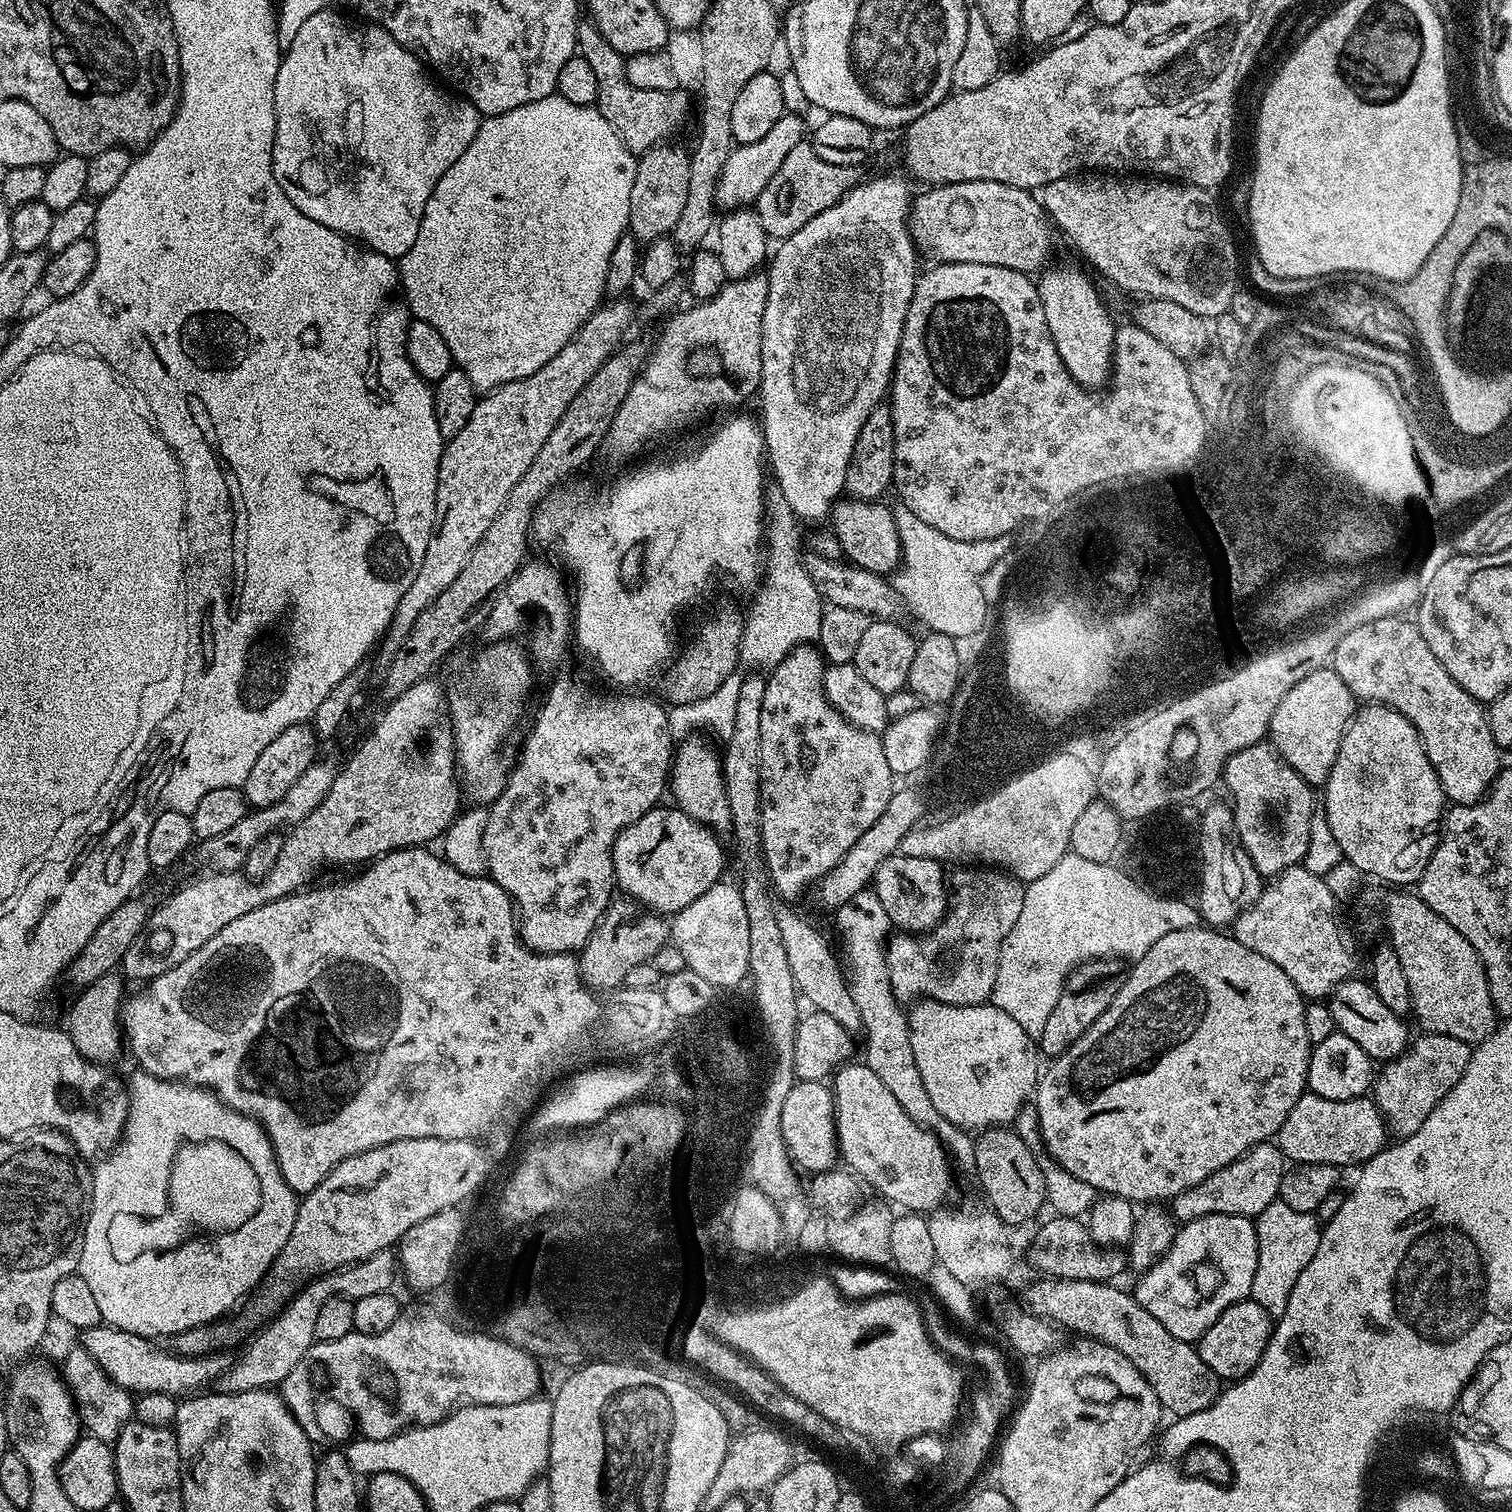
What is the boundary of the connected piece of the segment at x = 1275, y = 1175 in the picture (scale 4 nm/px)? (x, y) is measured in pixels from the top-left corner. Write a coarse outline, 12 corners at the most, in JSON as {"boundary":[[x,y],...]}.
{"boundary":[[1255,1144],[1170,1201],[1173,1220],[1255,1218],[1279,1197],[1286,1157]]}

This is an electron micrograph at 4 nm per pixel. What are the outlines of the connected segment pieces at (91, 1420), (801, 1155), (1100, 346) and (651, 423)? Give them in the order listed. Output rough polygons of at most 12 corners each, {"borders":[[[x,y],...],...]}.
{"borders":[[[83,1346],[62,1375],[87,1435],[114,1442],[133,1419],[133,1393]],[[801,1080],[782,1106],[782,1138],[797,1169],[837,1163],[836,1101]],[[1080,268],[1039,273],[1046,326],[1070,378],[1100,390],[1117,321]],[[767,275],[669,315],[602,445],[760,391]]]}

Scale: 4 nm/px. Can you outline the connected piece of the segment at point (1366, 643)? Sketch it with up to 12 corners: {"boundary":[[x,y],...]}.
{"boundary":[[1400,614],[1350,630],[1330,666],[1415,726],[1453,805],[1502,767],[1485,705]]}

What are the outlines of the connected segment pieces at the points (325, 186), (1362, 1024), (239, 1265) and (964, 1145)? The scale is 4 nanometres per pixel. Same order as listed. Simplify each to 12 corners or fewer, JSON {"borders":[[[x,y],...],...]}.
{"borders":[[[311,15],[272,173],[399,258],[480,111],[379,24]],[[1367,979],[1327,997],[1338,1031],[1373,1062],[1401,1056],[1405,1021]],[[137,1071],[78,1274],[105,1325],[231,1313],[300,1206],[259,1120]],[[871,887],[834,916],[868,1049],[863,1063],[914,1122],[975,1169],[938,1114],[888,973],[894,925]]]}

